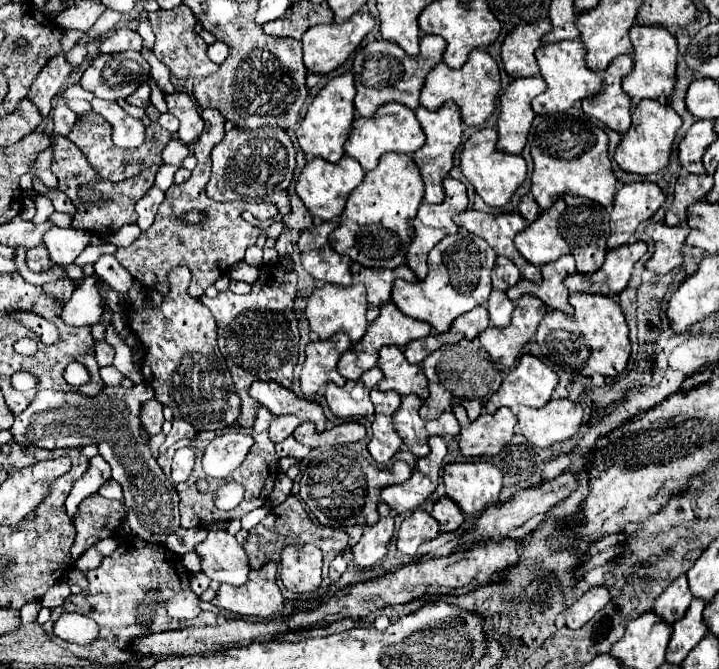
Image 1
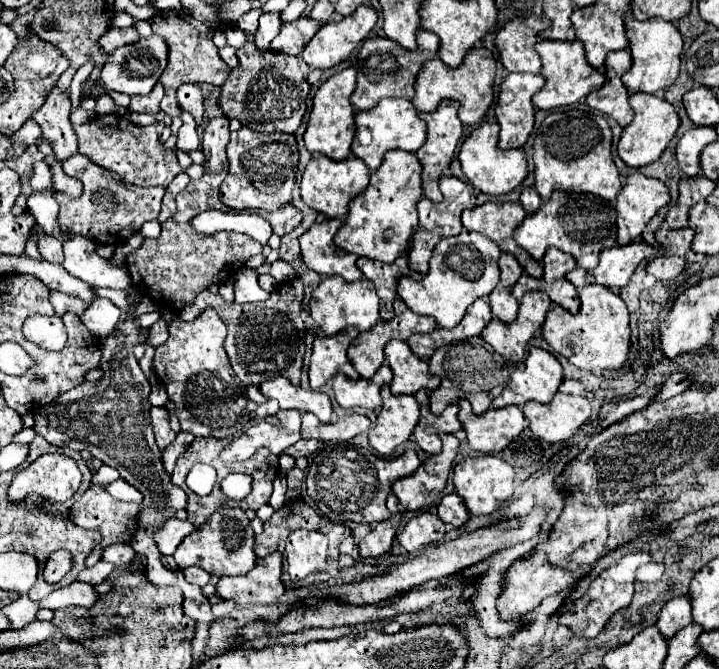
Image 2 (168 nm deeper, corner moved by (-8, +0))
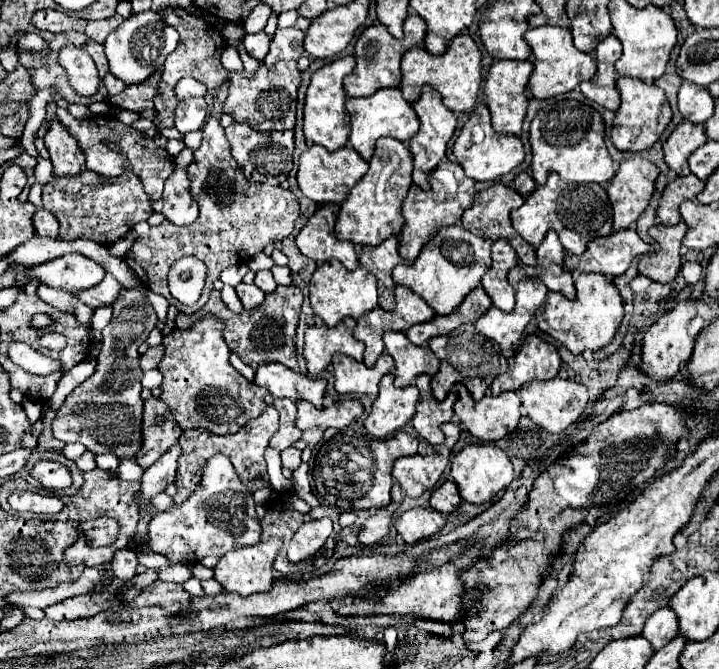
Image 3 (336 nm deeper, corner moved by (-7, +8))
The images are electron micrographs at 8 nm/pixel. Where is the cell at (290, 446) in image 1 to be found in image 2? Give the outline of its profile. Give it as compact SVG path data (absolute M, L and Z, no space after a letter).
M300 439L300 441L294 443L292 447L288 447L286 453L288 453L290 457L298 459L298 457L304 457L304 455L306 455L306 457L312 455L316 449L318 449L318 441L306 441L306 439Z

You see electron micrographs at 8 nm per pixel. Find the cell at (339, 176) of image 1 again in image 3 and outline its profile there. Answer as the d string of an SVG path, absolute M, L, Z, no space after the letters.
M311 145L305 153L299 157L299 171L297 171L297 183L305 197L317 201L317 203L335 203L341 205L349 191L361 181L361 177L367 173L369 163L355 153L351 147L341 147L337 151L321 149L319 145Z

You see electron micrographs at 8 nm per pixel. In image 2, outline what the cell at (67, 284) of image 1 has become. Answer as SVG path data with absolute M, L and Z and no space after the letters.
M50 291L50 303L58 315L62 315L66 311L82 315L88 309L88 305L84 305L84 301L78 301L78 297L68 297L66 293L60 293L60 291Z

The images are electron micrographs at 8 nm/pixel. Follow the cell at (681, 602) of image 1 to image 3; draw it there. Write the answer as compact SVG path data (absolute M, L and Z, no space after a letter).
M663 607L647 619L641 635L653 645L653 649L661 649L675 637L675 629L679 629L675 611L671 607Z

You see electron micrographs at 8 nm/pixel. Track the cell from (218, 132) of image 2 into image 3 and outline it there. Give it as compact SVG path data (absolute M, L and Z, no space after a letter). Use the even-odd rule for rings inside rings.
M209 115L203 127L203 143L195 151L195 161L187 167L191 177L191 193L199 205L199 217L191 225L177 227L171 221L163 221L159 227L151 227L145 237L135 239L129 249L125 263L143 283L163 295L169 303L179 303L169 293L167 273L171 265L187 255L195 255L207 265L207 283L205 289L213 289L213 281L219 279L219 273L235 263L245 263L255 253L263 251L269 241L281 241L291 231L299 219L299 201L287 187L271 187L249 183L237 161L231 157L229 141L225 137L219 119ZM227 189L227 191L215 191Z

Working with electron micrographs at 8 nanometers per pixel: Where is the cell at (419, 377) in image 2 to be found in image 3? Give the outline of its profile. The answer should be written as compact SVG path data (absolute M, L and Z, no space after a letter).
M387 331L383 335L385 351L395 359L395 387L411 385L419 375L433 377L439 369L439 359L429 347L411 345L405 333Z

